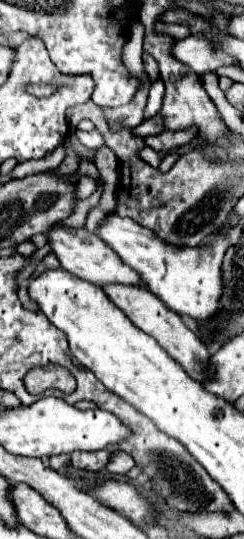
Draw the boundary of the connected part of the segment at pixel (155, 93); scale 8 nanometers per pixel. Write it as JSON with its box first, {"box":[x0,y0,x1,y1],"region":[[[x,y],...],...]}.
{"box":[146,78,164,118],"region":[[[162,78],[154,80],[152,82],[152,88],[150,88],[150,96],[148,96],[148,106],[146,106],[146,118],[154,116],[156,112],[160,112],[162,108],[162,100],[164,100],[164,82]]]}

